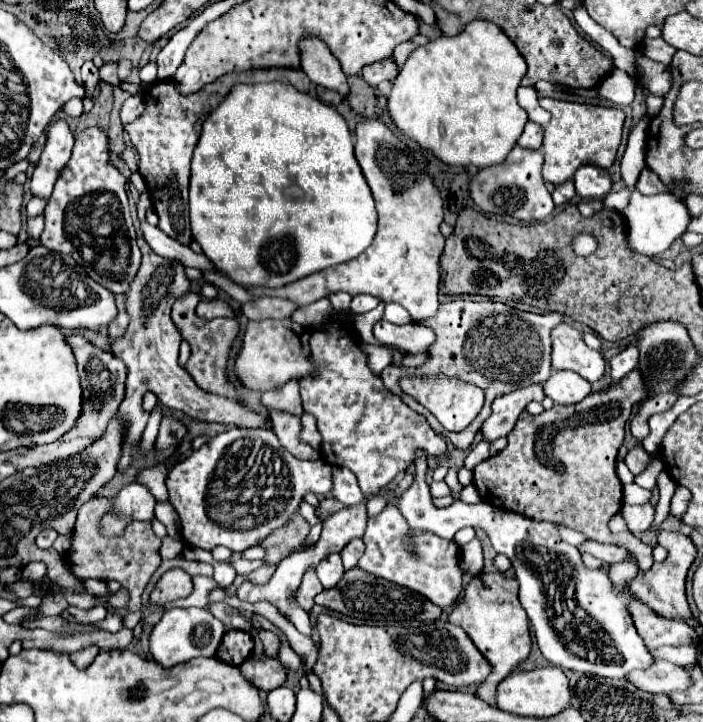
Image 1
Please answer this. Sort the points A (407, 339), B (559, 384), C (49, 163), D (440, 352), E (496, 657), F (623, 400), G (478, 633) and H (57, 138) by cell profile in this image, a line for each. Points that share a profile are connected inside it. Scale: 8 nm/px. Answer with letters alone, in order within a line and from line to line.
A
B
C H
D
E G
F

